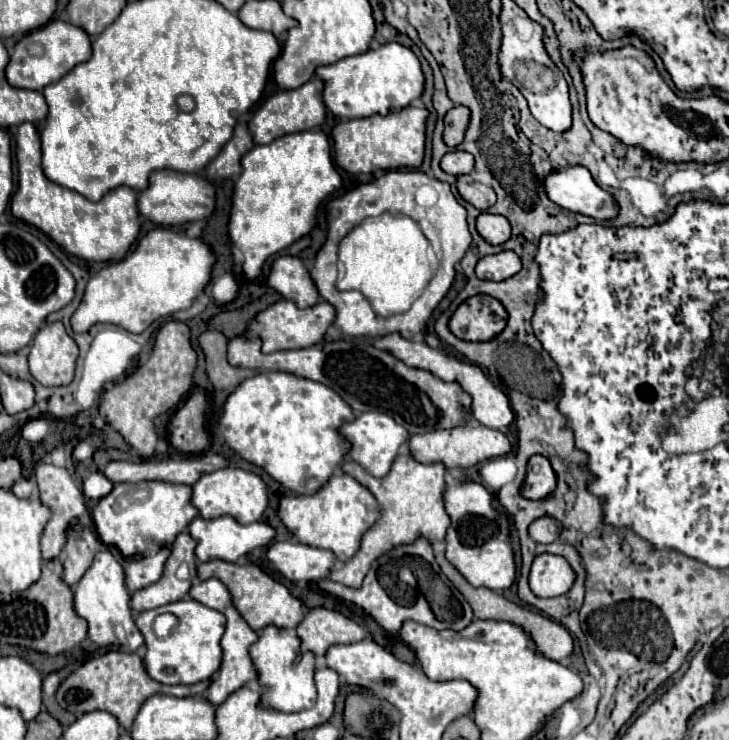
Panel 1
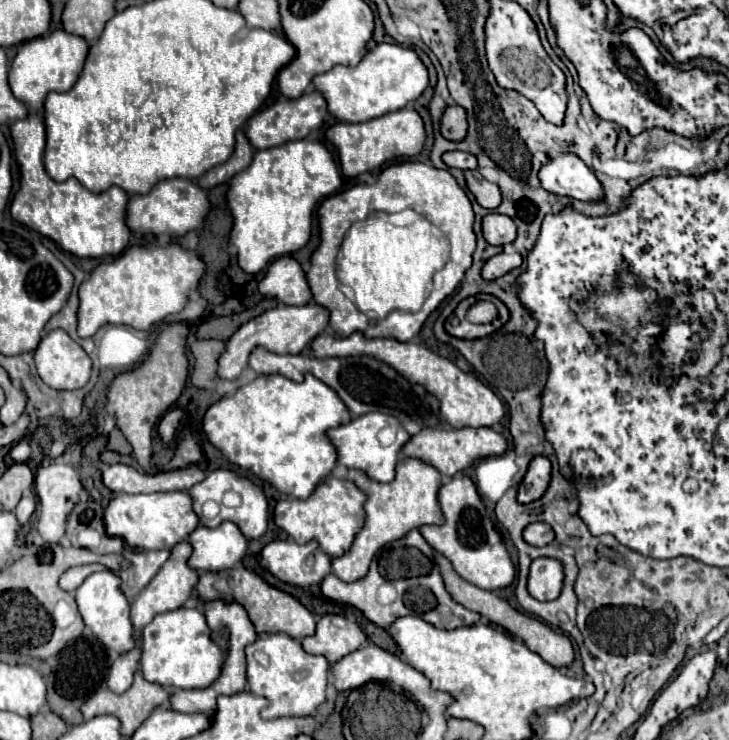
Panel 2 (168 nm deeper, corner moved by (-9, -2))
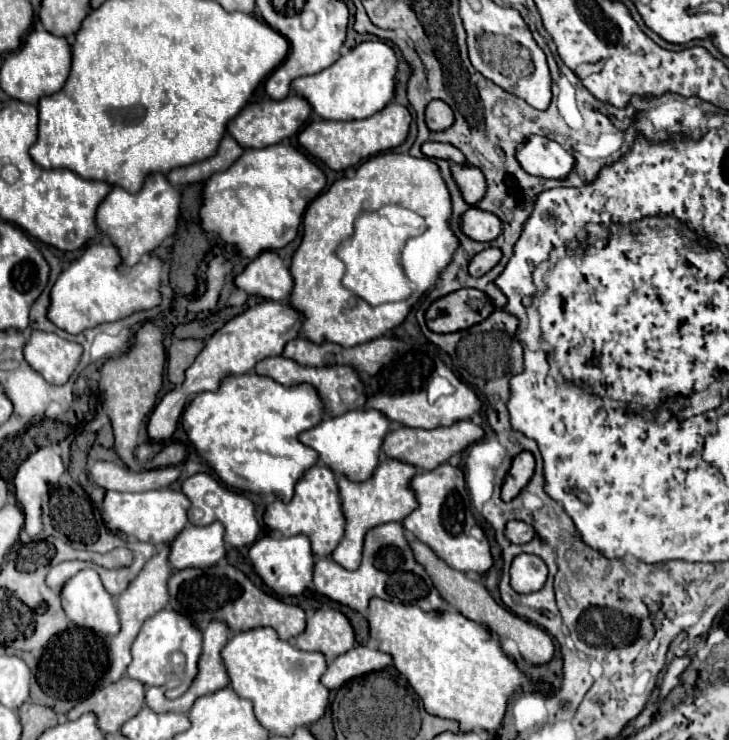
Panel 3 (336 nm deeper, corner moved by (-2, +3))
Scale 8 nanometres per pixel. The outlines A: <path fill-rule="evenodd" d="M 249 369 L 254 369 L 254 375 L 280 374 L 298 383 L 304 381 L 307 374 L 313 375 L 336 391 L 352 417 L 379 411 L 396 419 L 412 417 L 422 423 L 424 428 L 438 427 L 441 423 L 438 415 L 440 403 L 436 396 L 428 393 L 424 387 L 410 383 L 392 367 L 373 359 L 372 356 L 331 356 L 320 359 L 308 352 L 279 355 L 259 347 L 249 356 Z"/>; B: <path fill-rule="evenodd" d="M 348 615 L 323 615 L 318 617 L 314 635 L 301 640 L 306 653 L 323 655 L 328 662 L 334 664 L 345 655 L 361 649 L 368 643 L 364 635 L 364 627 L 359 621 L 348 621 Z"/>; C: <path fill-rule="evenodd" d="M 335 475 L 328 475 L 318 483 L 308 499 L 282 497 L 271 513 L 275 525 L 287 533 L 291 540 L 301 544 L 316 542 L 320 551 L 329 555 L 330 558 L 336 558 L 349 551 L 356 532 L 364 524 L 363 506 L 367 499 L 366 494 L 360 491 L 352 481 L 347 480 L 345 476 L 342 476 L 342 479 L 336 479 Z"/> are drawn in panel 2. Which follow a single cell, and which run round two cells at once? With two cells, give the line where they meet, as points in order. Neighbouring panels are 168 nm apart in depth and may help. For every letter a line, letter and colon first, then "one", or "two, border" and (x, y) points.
A: one
B: one
C: one

